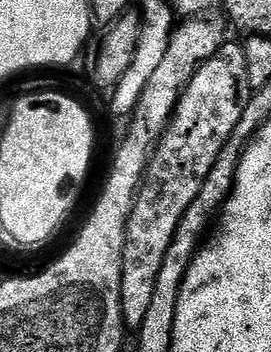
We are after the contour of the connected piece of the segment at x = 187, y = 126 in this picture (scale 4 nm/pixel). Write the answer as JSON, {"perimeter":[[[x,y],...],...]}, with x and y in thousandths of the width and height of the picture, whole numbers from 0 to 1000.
{"perimeter":[[[841,116],[790,162],[775,162],[775,173],[723,199],[668,264],[605,386],[546,460],[546,491],[517,526],[465,639],[443,852],[458,915],[476,932],[517,932],[539,903],[598,739],[613,730],[613,707],[627,707],[627,685],[642,685],[642,651],[657,651],[672,605],[701,594],[701,571],[731,560],[731,537],[745,537],[745,514],[760,514],[790,457],[804,457],[819,412],[849,401],[849,378],[863,378],[934,256],[908,207],[897,131],[882,119]]]}

